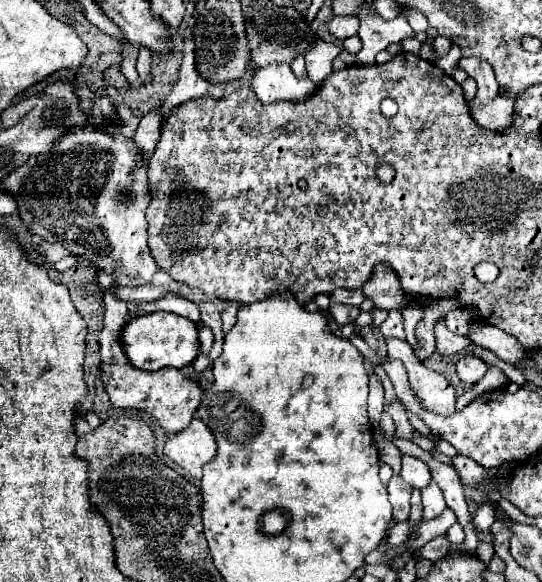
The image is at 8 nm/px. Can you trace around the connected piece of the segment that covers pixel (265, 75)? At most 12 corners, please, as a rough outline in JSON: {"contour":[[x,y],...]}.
{"contour":[[290,64],[258,68],[252,88],[262,104],[302,102],[316,92]]}

